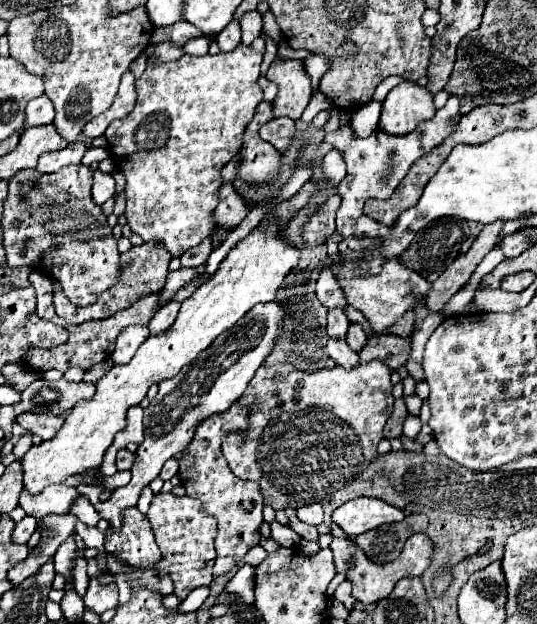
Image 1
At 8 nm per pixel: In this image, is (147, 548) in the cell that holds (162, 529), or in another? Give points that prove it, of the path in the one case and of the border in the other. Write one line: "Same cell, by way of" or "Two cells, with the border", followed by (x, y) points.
Two cells, with the border (147, 516), (155, 541), (159, 549), (164, 553), (161, 562), (156, 564), (156, 568), (161, 573)

